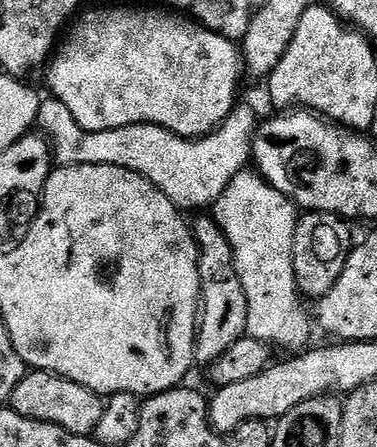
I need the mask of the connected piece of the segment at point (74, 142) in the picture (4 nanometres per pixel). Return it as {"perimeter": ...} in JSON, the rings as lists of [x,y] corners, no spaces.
{"perimeter":[[[45,98],[39,106],[36,127],[53,150],[54,165],[66,168],[106,164],[126,168],[151,181],[177,208],[196,213],[216,204],[233,179],[246,171],[253,155],[259,119],[241,102],[217,131],[200,138],[176,136],[154,124],[132,124],[106,132],[92,132],[83,130],[83,126],[71,118],[71,110],[67,110],[63,102]]]}

